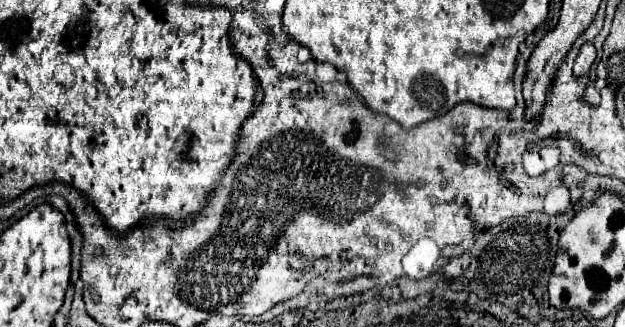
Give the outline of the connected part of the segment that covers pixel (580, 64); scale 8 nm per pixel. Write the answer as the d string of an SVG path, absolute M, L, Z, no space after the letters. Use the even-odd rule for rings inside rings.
M586 42L586 44L580 48L580 52L578 52L576 60L574 60L574 74L576 74L576 76L588 74L590 66L594 64L594 60L596 60L596 48L594 48L592 42Z

